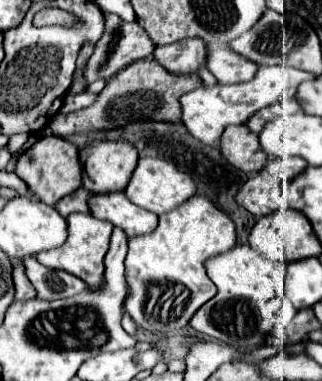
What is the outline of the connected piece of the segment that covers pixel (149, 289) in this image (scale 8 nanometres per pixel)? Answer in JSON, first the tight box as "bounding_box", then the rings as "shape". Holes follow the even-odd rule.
{"bounding_box":[124,195,236,333],"shape":[[[194,195],[180,207],[170,213],[158,217],[158,227],[148,235],[136,235],[128,239],[128,255],[126,255],[126,283],[130,287],[130,295],[124,301],[126,313],[148,331],[172,333],[174,329],[182,329],[188,325],[194,311],[198,311],[210,297],[216,293],[216,285],[210,283],[206,275],[204,261],[212,255],[224,253],[236,245],[236,227],[232,219],[220,211],[206,197]],[[160,281],[172,283],[172,287],[184,287],[190,291],[190,297],[182,303],[182,311],[176,313],[176,319],[170,319],[168,325],[160,321],[160,305],[162,305],[162,287]]]}

